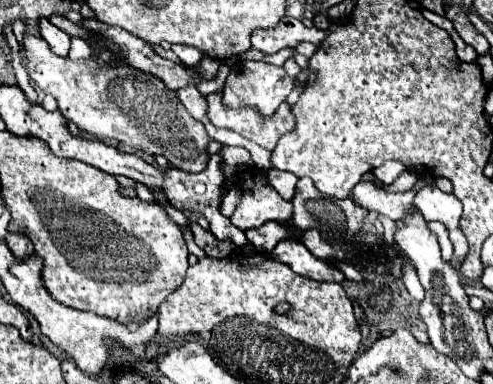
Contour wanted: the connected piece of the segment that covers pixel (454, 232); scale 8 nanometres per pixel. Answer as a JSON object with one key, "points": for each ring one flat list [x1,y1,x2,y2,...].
{"points":[[428,184,416,194,416,208,422,212,426,222,438,220,446,226,456,258,464,260,464,256,468,256,468,240,460,230,462,206,458,198,454,194,442,192,438,186]]}

